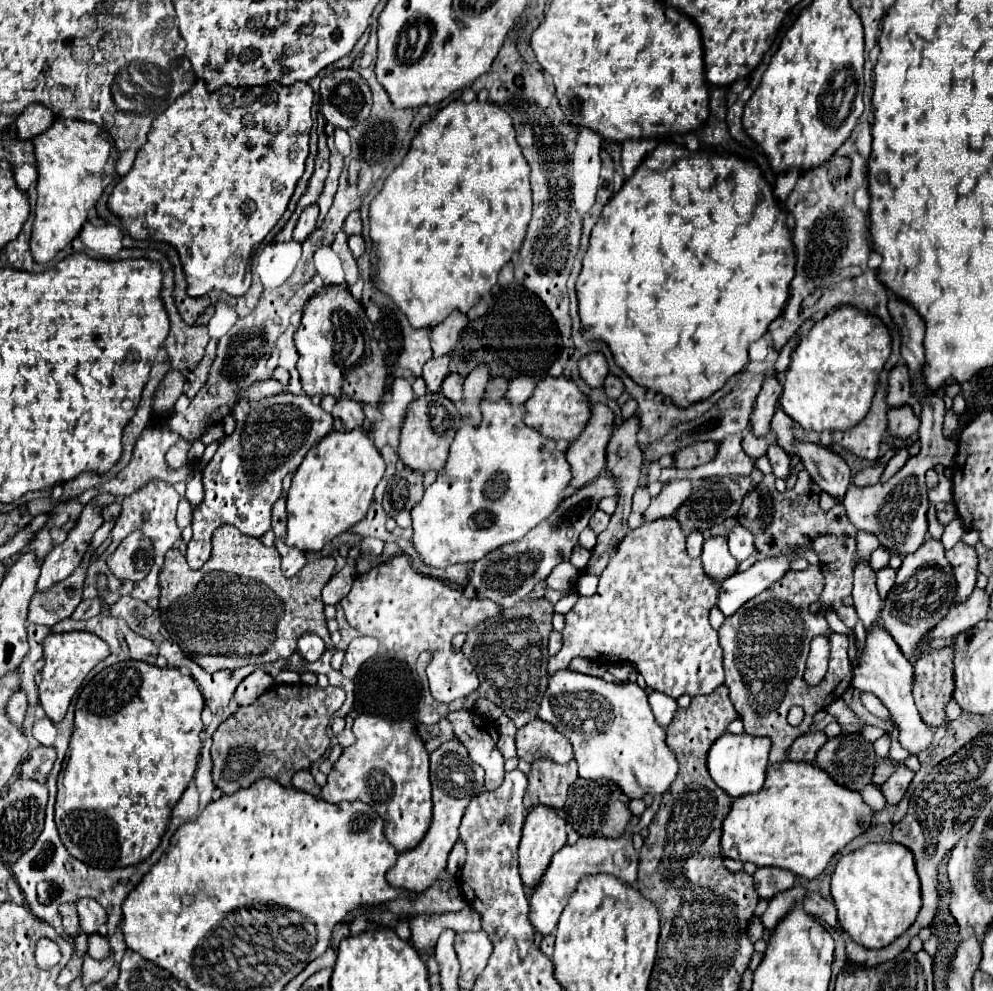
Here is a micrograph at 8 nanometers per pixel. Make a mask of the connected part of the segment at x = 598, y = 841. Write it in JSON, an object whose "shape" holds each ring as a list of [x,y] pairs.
{"shape":[[[639,826],[628,828],[627,834],[621,836],[619,840],[613,838],[579,838],[573,846],[565,844],[559,852],[555,852],[549,868],[541,876],[539,884],[533,888],[529,896],[529,920],[537,932],[543,936],[551,934],[557,926],[557,920],[569,900],[569,896],[575,892],[577,880],[581,880],[583,874],[599,874],[607,872],[613,876],[619,876],[627,884],[633,884],[637,880],[637,852],[633,848],[632,837],[639,834],[641,829],[648,826]]]}

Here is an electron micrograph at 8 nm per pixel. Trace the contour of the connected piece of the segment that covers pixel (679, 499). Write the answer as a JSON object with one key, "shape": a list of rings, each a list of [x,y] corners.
{"shape":[[[675,480],[675,482],[667,482],[661,490],[659,496],[651,498],[649,508],[645,510],[645,522],[657,520],[657,518],[669,518],[675,514],[675,510],[687,502],[687,498],[693,492],[693,484],[691,480]]]}

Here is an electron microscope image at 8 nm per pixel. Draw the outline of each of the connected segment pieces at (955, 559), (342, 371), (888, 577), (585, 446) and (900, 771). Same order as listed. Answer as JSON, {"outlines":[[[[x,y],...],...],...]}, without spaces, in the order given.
{"outlines":[[[[959,540],[951,550],[945,550],[945,556],[955,568],[955,578],[957,578],[957,586],[959,586],[955,602],[963,602],[973,592],[975,580],[977,580],[977,552],[975,552],[975,546],[969,546],[969,544]]],[[[325,286],[305,306],[301,326],[295,332],[299,350],[297,370],[307,396],[351,396],[373,406],[381,404],[387,384],[383,354],[373,336],[373,322],[347,288]]],[[[885,566],[877,572],[877,588],[879,588],[879,594],[885,598],[885,594],[891,590],[891,586],[895,584],[895,576],[897,576],[897,570],[891,568],[891,566]]],[[[607,404],[591,406],[591,420],[579,440],[575,440],[567,450],[567,462],[571,466],[573,478],[571,486],[581,488],[595,480],[601,470],[605,470],[607,444],[615,430],[615,414]]],[[[903,764],[897,766],[893,776],[881,786],[881,790],[887,798],[887,804],[897,804],[903,798],[903,794],[907,792],[907,786],[913,780],[913,776],[915,776],[915,772],[911,768],[907,768]]]]}

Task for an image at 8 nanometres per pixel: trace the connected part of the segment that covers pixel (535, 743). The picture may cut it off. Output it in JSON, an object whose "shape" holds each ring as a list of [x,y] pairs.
{"shape":[[[537,718],[531,724],[517,730],[515,734],[517,758],[525,762],[533,762],[539,756],[547,756],[553,760],[553,752],[547,748],[551,748],[551,744],[561,744],[561,740],[569,744],[569,740],[563,734],[559,734],[551,724]]]}

